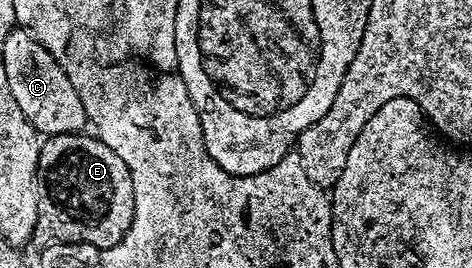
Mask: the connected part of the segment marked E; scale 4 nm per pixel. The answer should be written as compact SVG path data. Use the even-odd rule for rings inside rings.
M93 133L51 134L42 142L38 161L38 215L32 239L35 247L51 246L56 242L83 242L104 251L120 244L124 232L132 224L134 189L128 164L108 148Z

